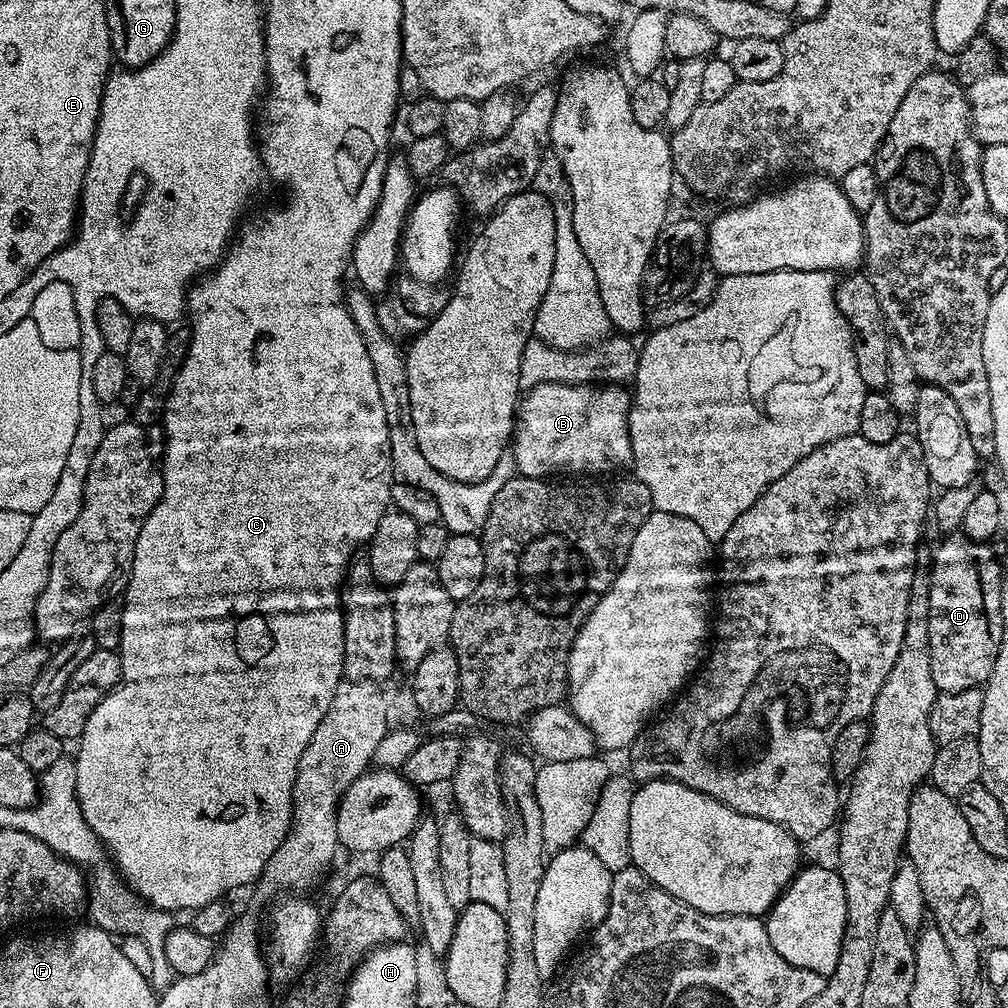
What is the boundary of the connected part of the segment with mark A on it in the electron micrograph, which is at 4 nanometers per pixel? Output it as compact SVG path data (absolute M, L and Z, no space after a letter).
M341 680L334 702L330 702L330 710L326 710L322 722L318 722L318 730L314 730L306 750L302 750L302 762L298 762L292 791L292 829L286 834L282 846L274 850L274 858L266 862L260 875L258 889L262 895L279 897L310 887L338 853L340 839L336 807L345 792L355 785L352 783L370 768L378 742L390 729L388 704L380 688L374 680Z

